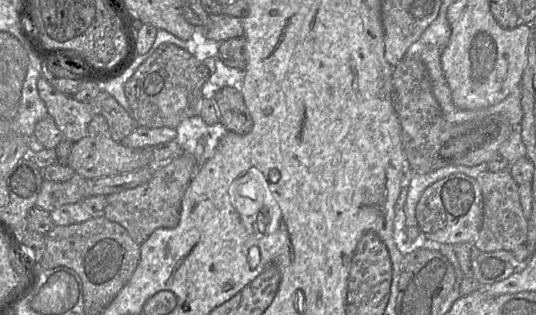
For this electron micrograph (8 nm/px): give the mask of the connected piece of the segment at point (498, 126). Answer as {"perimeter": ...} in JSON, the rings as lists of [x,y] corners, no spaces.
{"perimeter":[[[403,57],[393,67],[392,102],[398,115],[402,144],[410,167],[419,174],[449,165],[476,166],[488,163],[508,139],[513,126],[500,115],[490,115],[462,124],[450,123],[432,92],[426,66],[417,59]]]}

